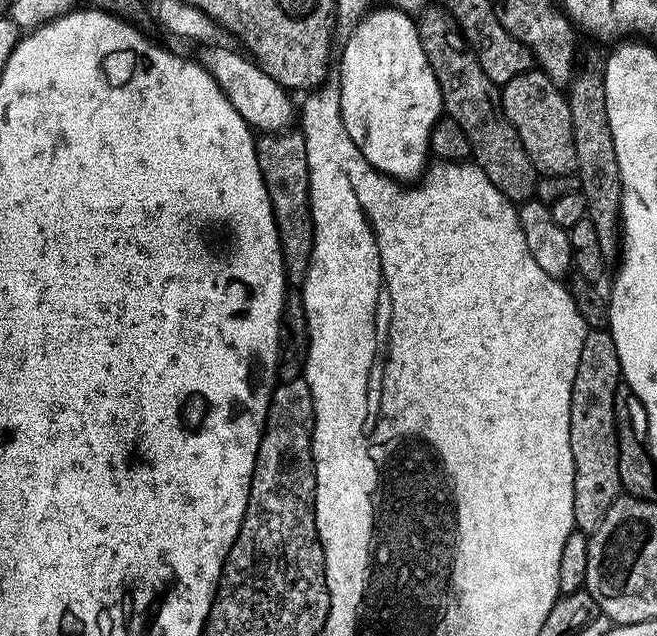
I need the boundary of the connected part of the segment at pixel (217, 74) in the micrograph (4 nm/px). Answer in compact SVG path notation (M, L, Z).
M208 46L203 50L202 63L204 69L218 82L218 86L230 98L230 106L242 114L249 128L260 134L283 132L289 127L292 120L293 97L270 74L260 69L259 64L247 58L242 52L231 52L221 46Z

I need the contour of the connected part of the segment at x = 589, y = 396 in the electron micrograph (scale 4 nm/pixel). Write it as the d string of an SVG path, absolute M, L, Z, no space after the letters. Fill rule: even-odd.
M589 331L588 337L582 342L582 358L578 358L578 374L574 378L572 397L570 398L570 454L574 454L574 522L576 528L585 534L591 534L602 526L602 518L606 518L606 510L622 494L620 486L620 475L618 474L618 442L616 441L616 419L614 418L614 394L622 382L620 374L620 363L618 362L618 350L614 350L614 338L612 333L605 331Z

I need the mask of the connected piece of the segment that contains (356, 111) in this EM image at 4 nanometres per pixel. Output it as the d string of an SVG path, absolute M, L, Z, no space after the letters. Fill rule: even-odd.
M376 6L360 17L351 32L340 56L338 79L340 113L346 134L350 134L354 146L362 150L366 162L370 162L370 166L378 169L383 176L391 176L396 182L419 181L430 160L428 143L432 127L442 118L442 97L434 70L426 58L426 50L422 50L416 20L400 8Z

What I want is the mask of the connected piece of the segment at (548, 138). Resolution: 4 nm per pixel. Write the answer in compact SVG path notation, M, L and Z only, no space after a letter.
M539 70L523 72L518 74L518 78L510 78L510 82L500 88L500 106L510 126L514 126L537 173L545 176L570 176L575 173L574 130L570 122L568 97L561 85L555 84Z

